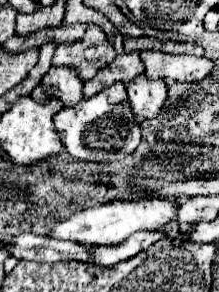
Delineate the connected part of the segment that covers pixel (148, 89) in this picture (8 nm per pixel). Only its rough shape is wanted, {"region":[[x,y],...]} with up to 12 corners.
{"region":[[147,74],[127,84],[133,114],[157,116],[167,100],[163,78]]}

